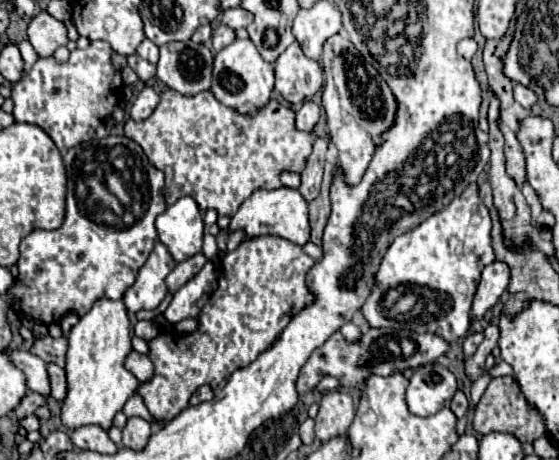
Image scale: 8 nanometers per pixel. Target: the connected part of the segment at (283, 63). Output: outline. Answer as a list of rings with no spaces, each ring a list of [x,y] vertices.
[[[292,43],[276,61],[276,91],[292,105],[312,97],[324,85],[318,61],[308,59],[298,43]]]

